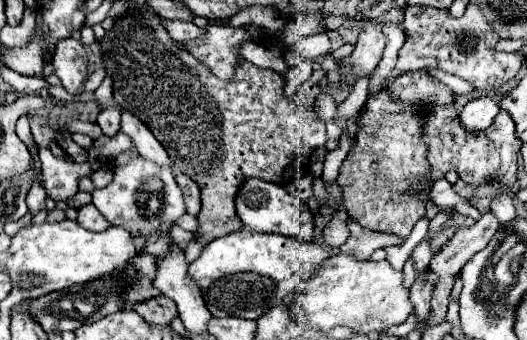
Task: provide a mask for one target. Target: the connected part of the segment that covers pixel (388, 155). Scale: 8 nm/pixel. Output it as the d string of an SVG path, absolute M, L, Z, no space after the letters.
M384 89L366 103L362 129L338 175L344 209L348 211L350 219L358 221L362 227L382 233L394 233L406 239L414 223L424 217L428 193L420 193L420 197L400 197L400 189L404 189L404 185L408 185L412 177L422 177L428 171L426 149L420 141L420 117L420 109L412 109L410 105L400 107L392 103Z

